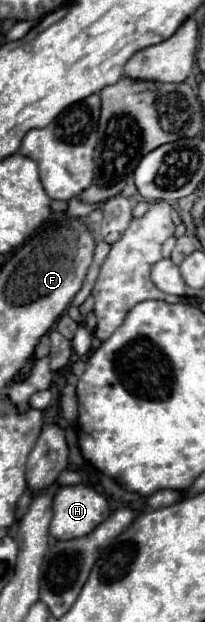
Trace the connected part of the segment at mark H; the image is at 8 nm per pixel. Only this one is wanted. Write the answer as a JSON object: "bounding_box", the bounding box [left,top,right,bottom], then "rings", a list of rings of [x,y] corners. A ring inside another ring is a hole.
{"bounding_box":[51,485,109,539],"rings":[[[89,485],[59,487],[53,499],[51,535],[55,539],[75,539],[91,533],[109,517],[107,499]]]}

